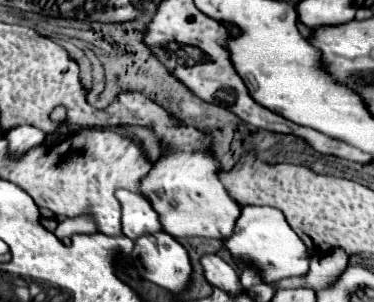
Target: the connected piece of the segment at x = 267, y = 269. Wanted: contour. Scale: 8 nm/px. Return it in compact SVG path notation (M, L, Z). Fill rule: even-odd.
M243 206L241 216L237 220L237 228L233 236L225 240L225 246L229 248L233 258L243 258L259 266L265 282L277 282L285 276L301 276L309 270L309 262L311 262L309 248L291 230L285 216L281 216L277 208L269 208L269 206Z

